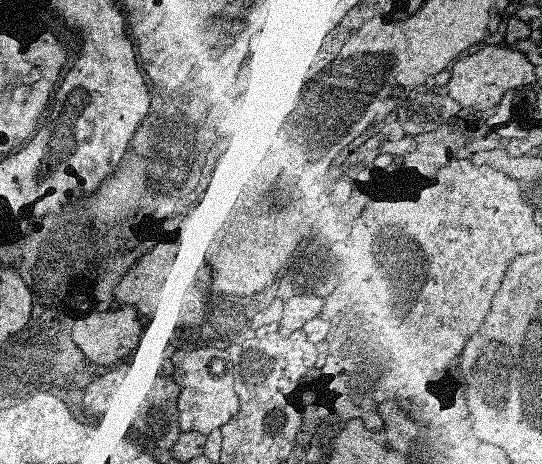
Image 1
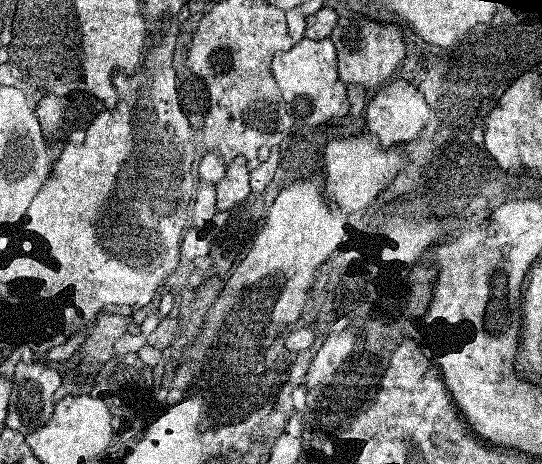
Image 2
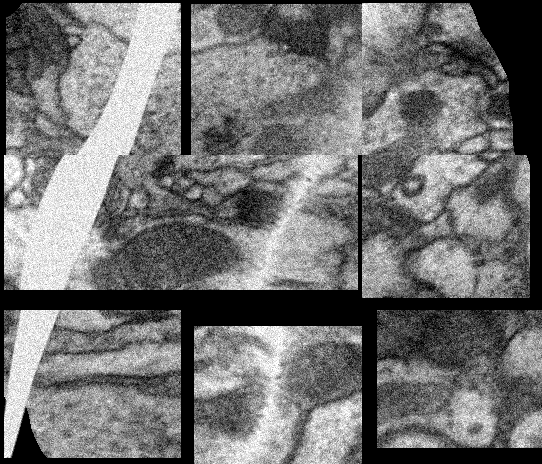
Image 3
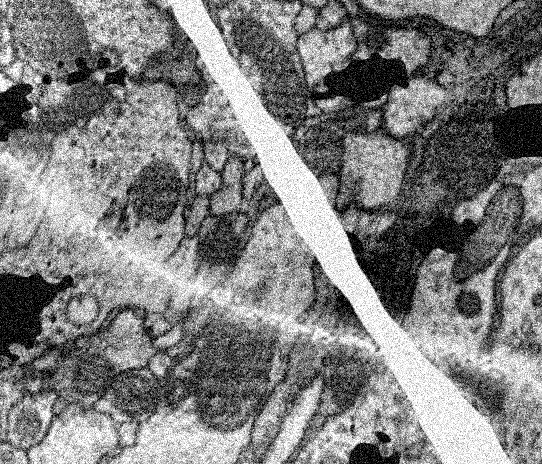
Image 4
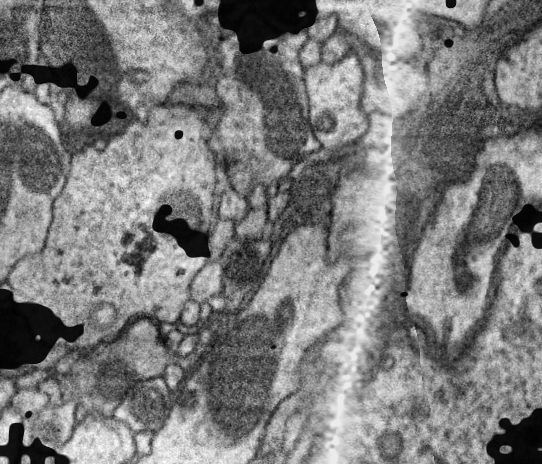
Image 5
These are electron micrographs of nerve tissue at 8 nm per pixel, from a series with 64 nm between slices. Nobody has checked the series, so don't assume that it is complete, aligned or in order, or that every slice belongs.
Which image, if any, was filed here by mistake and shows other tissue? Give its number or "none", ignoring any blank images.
none

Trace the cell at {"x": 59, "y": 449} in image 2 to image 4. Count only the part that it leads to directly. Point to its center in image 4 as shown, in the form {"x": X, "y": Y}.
{"x": 79, "y": 439}

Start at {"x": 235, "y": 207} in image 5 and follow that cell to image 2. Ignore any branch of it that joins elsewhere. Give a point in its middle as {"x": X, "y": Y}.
{"x": 212, "y": 168}

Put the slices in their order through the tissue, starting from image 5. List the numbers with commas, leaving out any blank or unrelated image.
5, 4, 3, 1, 2

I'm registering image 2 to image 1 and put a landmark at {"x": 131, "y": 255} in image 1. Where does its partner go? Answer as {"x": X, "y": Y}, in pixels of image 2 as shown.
{"x": 387, "y": 198}

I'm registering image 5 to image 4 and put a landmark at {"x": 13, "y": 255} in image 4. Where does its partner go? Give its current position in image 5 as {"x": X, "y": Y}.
{"x": 27, "y": 265}

